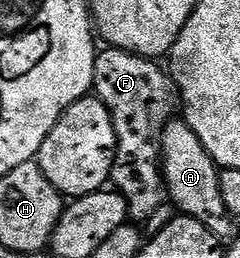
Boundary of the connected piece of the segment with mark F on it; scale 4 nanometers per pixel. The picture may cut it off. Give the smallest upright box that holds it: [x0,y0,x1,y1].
[92,48,175,224]

